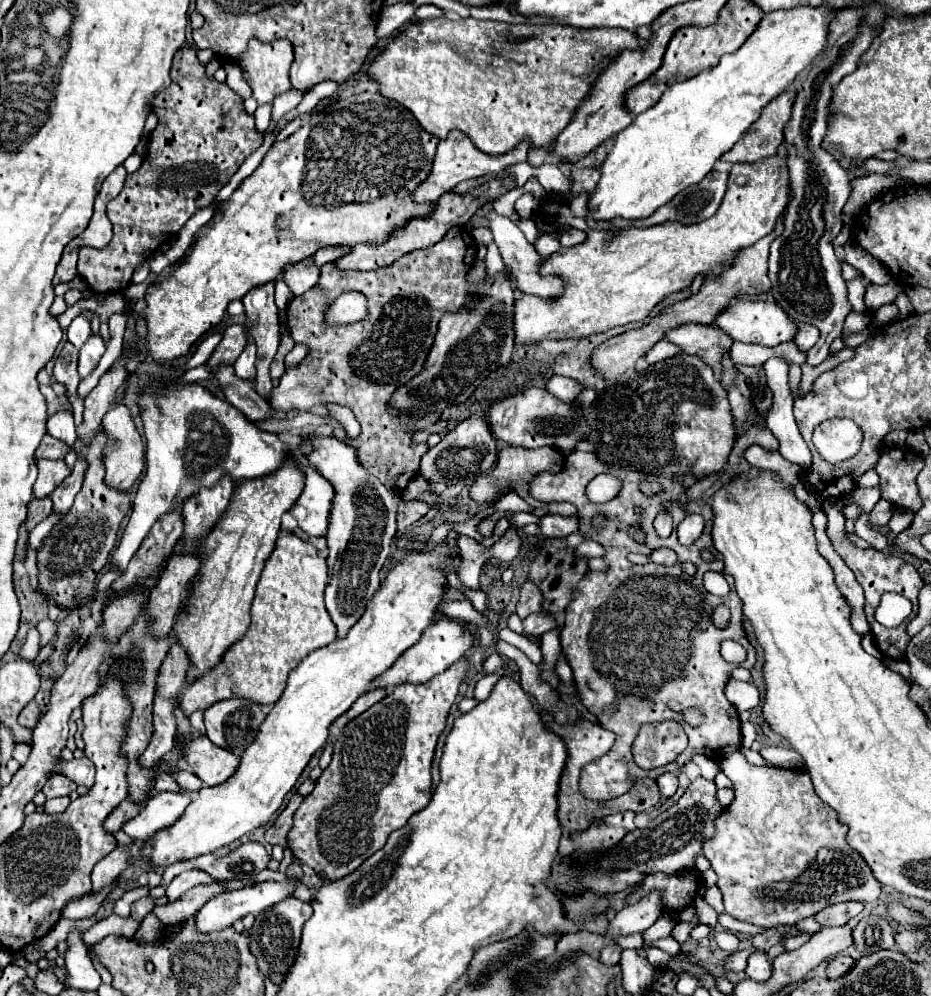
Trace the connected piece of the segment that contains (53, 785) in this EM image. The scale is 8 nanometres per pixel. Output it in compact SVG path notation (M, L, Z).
M52 775L52 779L48 779L48 783L42 789L42 793L48 799L50 797L64 797L64 795L70 795L72 791L76 791L76 783L64 775Z

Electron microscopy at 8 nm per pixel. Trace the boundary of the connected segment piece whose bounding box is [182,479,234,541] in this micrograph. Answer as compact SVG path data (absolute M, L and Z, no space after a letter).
M220 479L216 487L198 491L184 499L184 535L190 541L198 541L200 535L206 535L214 523L220 519L224 509L230 503L230 495L234 491L232 479Z

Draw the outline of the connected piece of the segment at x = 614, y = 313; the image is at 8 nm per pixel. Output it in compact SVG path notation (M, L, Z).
M782 145L778 153L768 159L732 165L728 191L724 195L724 203L720 203L720 211L698 225L662 223L644 229L632 227L606 239L604 231L590 229L584 218L575 217L570 208L564 206L556 220L561 226L584 230L586 239L580 245L558 249L554 255L544 259L540 267L540 273L544 275L562 277L562 297L546 301L536 295L516 291L516 343L580 339L604 333L612 327L644 321L664 297L690 287L698 275L720 275L720 267L724 267L724 263L732 263L732 255L736 255L740 247L750 247L768 235L788 205L788 185L786 145Z

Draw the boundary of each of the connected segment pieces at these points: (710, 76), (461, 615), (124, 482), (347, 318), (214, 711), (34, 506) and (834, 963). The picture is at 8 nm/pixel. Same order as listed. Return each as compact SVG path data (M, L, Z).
M794 7L766 13L756 31L738 51L724 55L716 67L668 87L652 109L636 115L636 119L624 131L616 133L616 143L600 167L600 181L588 195L590 217L594 221L646 219L658 207L672 201L682 189L700 183L712 171L712 165L726 151L730 151L740 135L760 117L762 107L792 85L794 77L824 49L828 15L828 7Z
M442 601L440 603L440 615L450 617L450 619L464 619L472 625L480 625L480 627L488 627L486 619L472 607L470 601Z
M114 405L106 415L104 415L104 421L102 421L102 429L104 429L104 435L108 439L106 447L104 447L104 469L106 469L106 485L112 487L112 489L118 489L118 491L128 491L134 481L140 477L140 473L144 471L144 443L142 443L142 437L128 413L128 407L126 405Z
M350 291L350 293L342 293L334 301L334 305L326 311L326 321L330 325L348 325L364 319L366 315L368 315L366 297L362 293Z
M248 699L220 701L204 711L206 735L214 745L240 757L254 741L264 717L262 707Z
M42 497L42 499L32 499L28 503L28 519L26 519L26 529L32 531L44 517L52 513L52 499Z
M838 955L836 959L832 959L832 961L828 963L826 973L828 973L830 979L838 979L840 975L846 975L854 965L856 965L856 959L846 957L846 955Z

